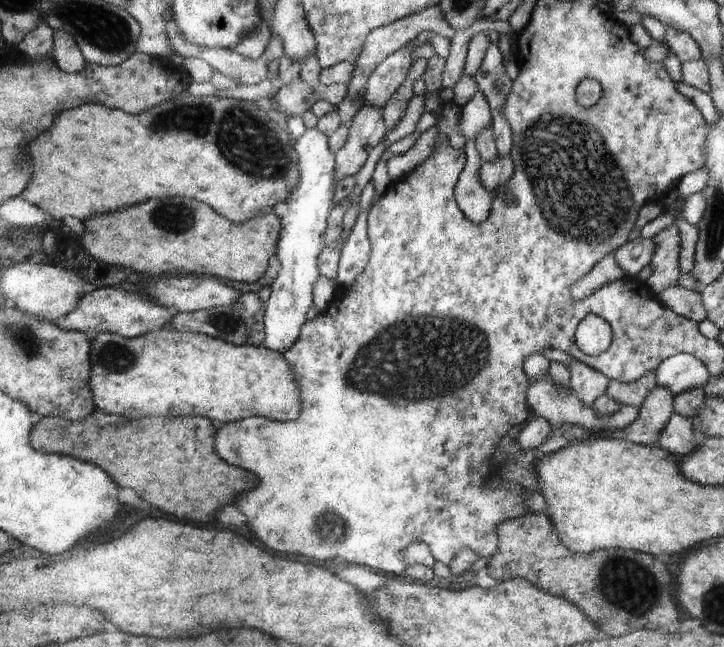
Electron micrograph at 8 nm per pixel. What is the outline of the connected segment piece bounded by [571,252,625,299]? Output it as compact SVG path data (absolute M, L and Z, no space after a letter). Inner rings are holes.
M609 252L602 257L602 260L596 263L596 266L586 276L575 282L571 288L571 293L575 299L581 299L592 295L605 284L622 278L625 278L625 272L616 262L615 254Z

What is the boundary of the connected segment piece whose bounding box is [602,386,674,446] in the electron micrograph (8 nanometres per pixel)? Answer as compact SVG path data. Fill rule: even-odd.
M654 387L638 408L636 420L630 426L610 433L604 432L602 436L630 441L637 445L657 445L660 433L672 416L673 398L665 388Z

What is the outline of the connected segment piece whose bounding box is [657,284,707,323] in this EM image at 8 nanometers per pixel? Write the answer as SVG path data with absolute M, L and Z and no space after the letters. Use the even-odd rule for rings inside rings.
M678 284L676 287L665 288L657 297L678 316L697 323L707 318L707 312L698 291L685 289Z

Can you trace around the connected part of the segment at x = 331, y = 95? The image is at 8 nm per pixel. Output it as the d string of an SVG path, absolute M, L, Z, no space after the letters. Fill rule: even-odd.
M302 77L294 78L289 84L280 87L273 99L286 114L304 116L317 100L325 100L337 107L347 95L347 85L332 83L325 85L319 82L310 84Z

